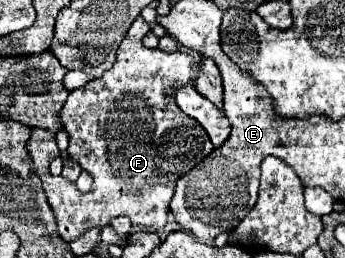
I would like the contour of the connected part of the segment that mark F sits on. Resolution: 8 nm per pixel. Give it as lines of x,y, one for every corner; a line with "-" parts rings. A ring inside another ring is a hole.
139,16
127,36
123,38
119,50
117,50
117,60
111,70
107,70
101,78
87,82
87,86
79,90
71,90
61,112
59,120
63,130
69,134
69,148
67,154
71,160
79,162
83,170
87,170
93,176
93,182
99,178
99,184
93,184
93,190
87,194
81,194
77,186
61,176
51,176
49,174
49,162
59,156
59,148
55,144
55,136
47,130
31,130
31,138
27,142
27,152
31,156
31,164
35,174
41,178
47,202
57,218
57,232
65,242
73,242
87,230
95,226
105,226
111,224
113,218
117,216
127,216
133,226
145,226
149,230
159,230
167,224
167,214
169,214
169,202
173,198
175,182
183,176
189,174
191,168
195,168
211,150
213,144
203,130
199,122
183,114
175,102
175,90
185,84
193,84
195,78
195,60
181,52
163,52
159,48
145,48
141,44
141,38
149,32
147,22

